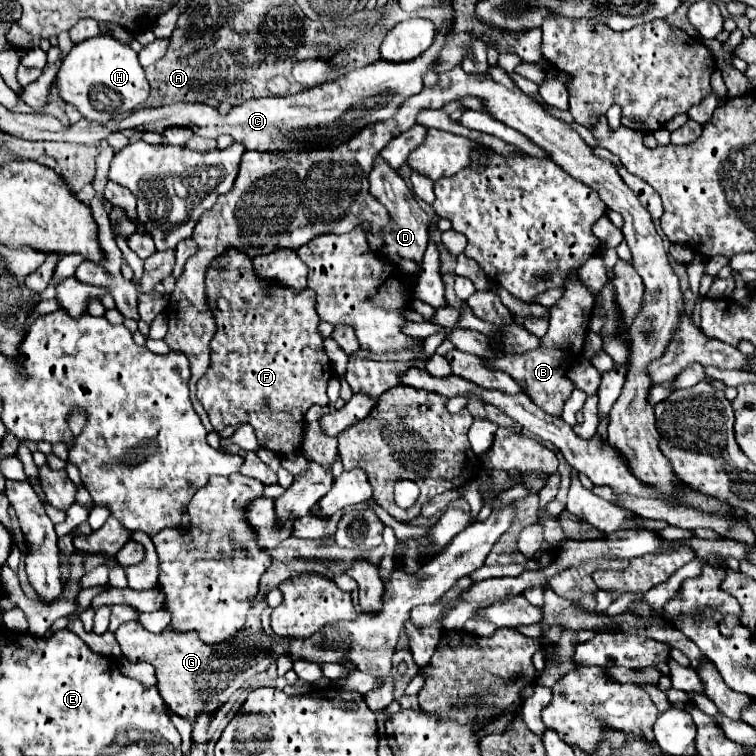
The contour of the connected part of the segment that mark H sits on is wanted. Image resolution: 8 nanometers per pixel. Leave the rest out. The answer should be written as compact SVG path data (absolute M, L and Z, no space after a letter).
M104 35L74 45L54 81L62 101L74 105L86 119L96 123L108 121L118 113L136 111L140 105L144 105L150 93L150 85L136 51Z

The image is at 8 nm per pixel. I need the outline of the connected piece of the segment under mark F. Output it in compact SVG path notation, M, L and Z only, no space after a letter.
M228 249L224 255L212 261L212 267L206 275L208 303L216 317L218 331L212 337L212 359L206 375L198 381L198 401L206 409L214 431L224 427L238 429L242 423L254 427L258 445L274 453L294 453L304 443L304 415L312 405L330 405L326 395L328 379L332 377L330 359L322 347L322 335L318 331L318 313L314 291L304 289L300 293L286 287L268 285L264 295L262 283L256 279L252 269L252 259L236 249Z

